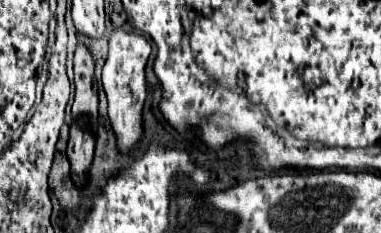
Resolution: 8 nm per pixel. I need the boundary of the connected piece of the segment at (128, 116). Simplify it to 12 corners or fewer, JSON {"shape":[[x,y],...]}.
{"shape":[[114,27],[102,85],[120,151],[142,135],[150,43]]}

